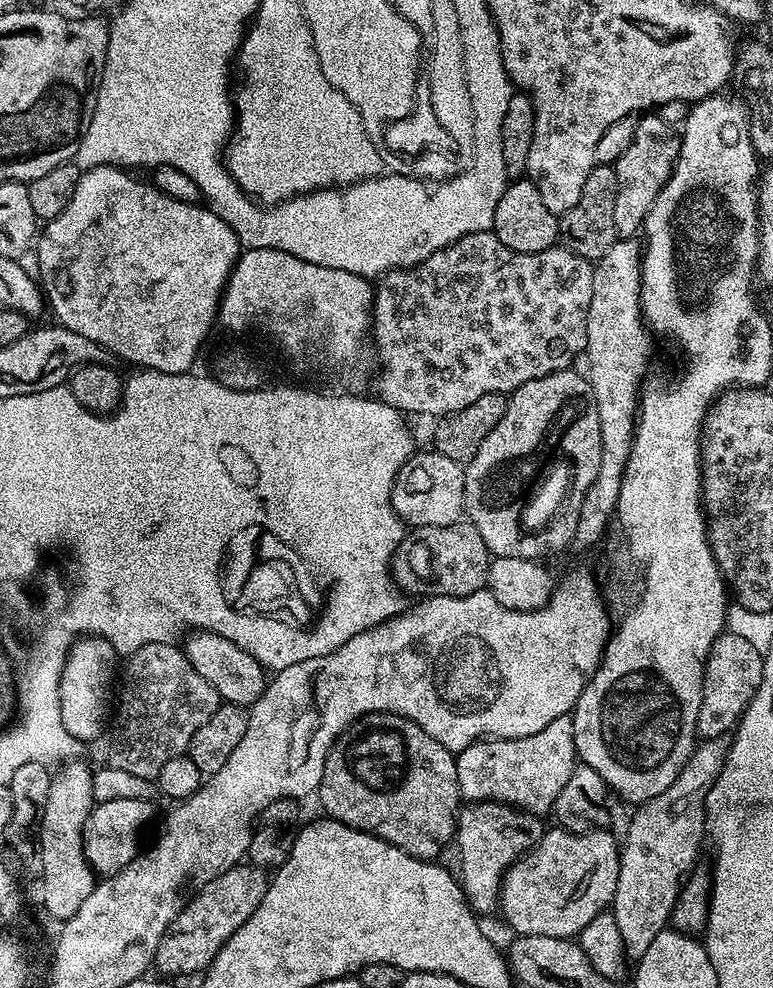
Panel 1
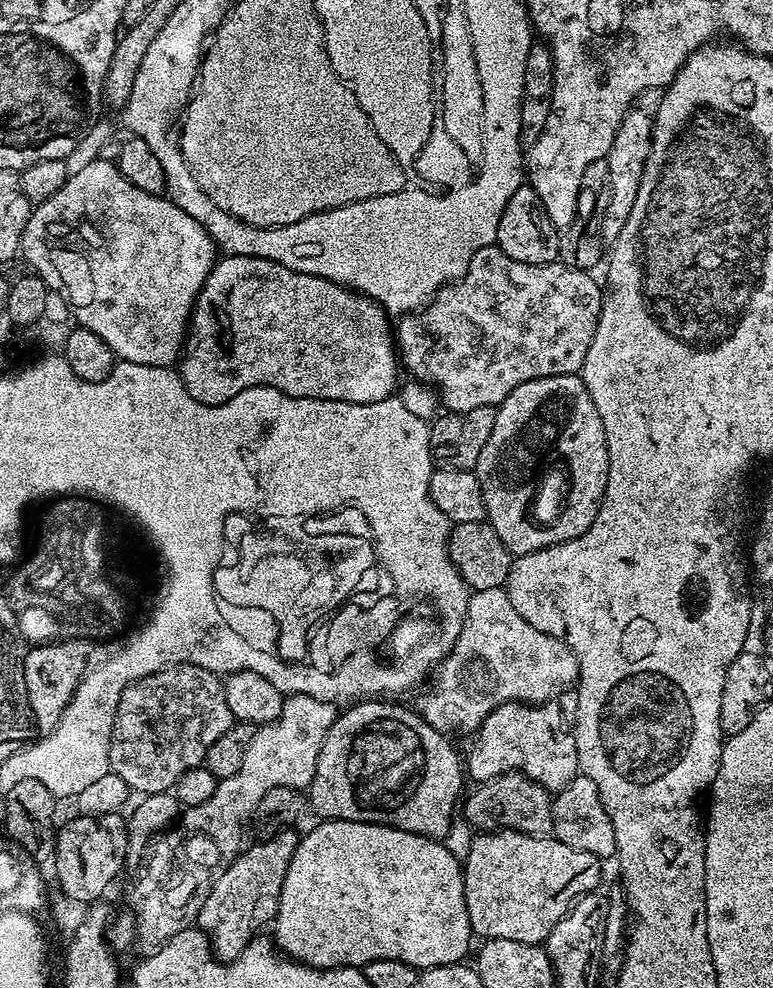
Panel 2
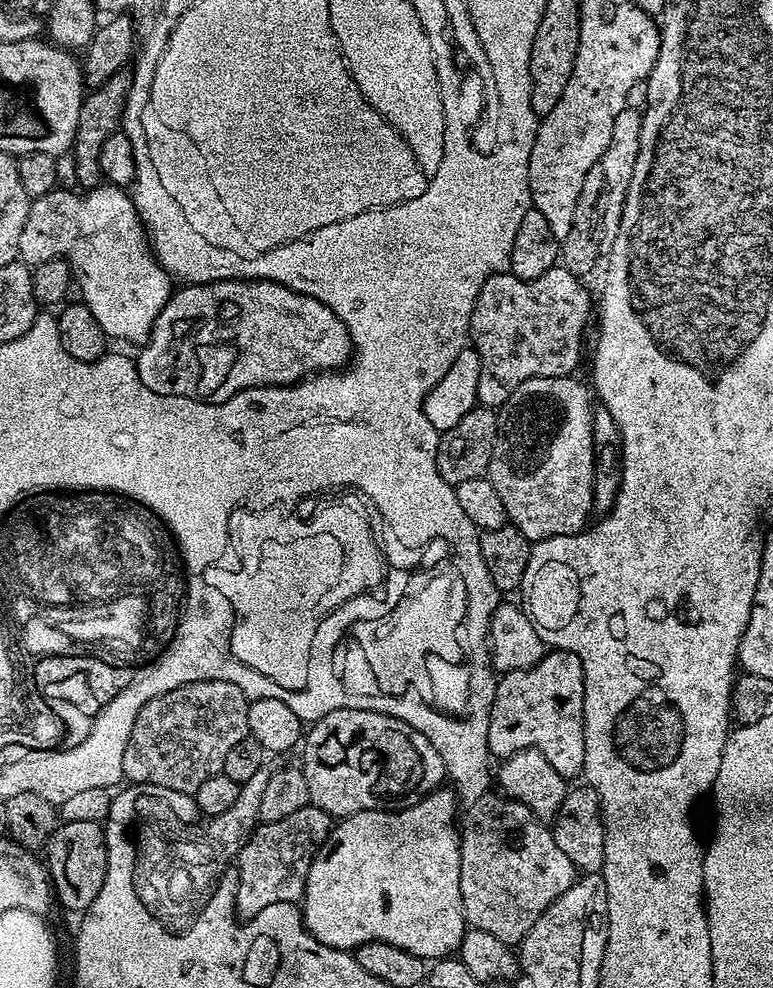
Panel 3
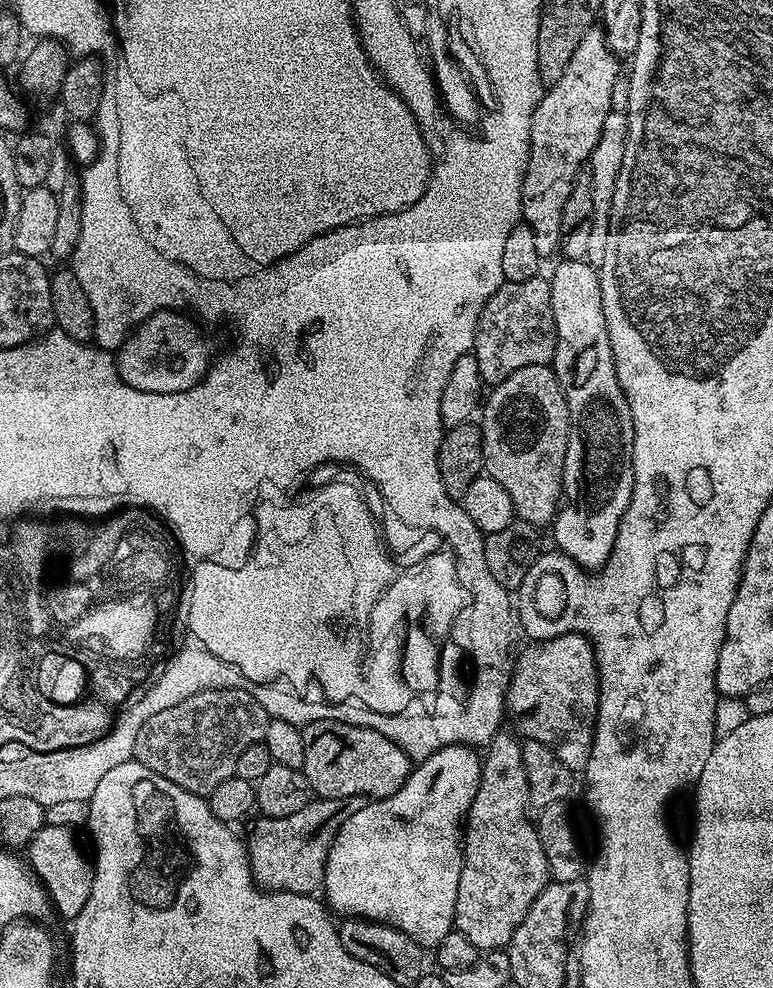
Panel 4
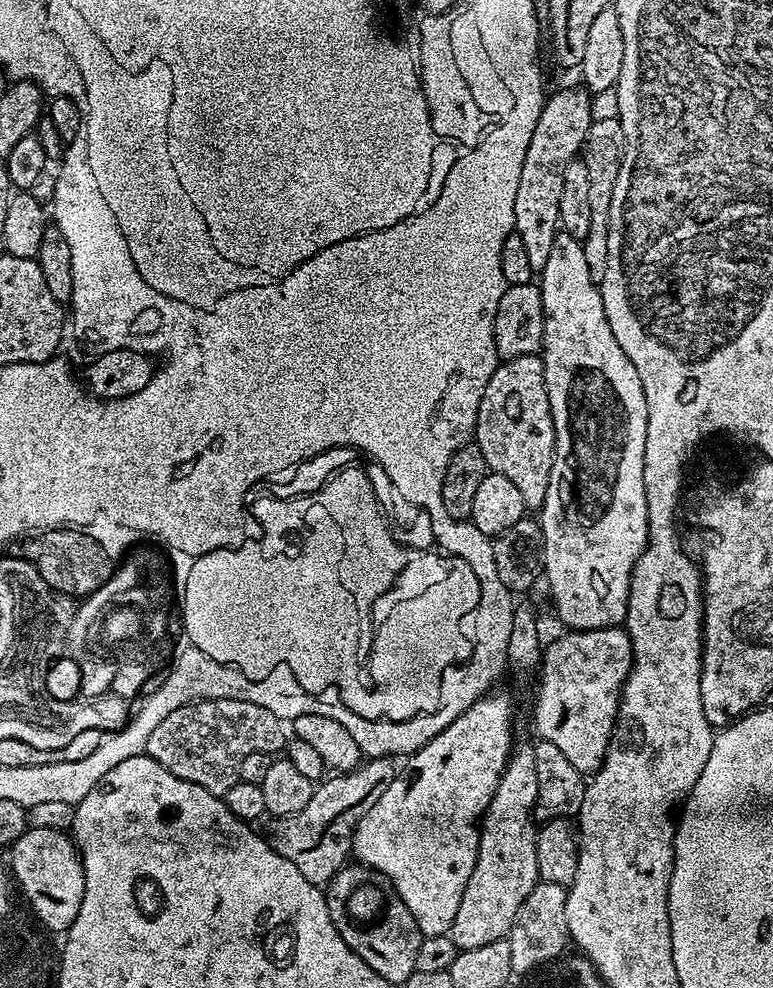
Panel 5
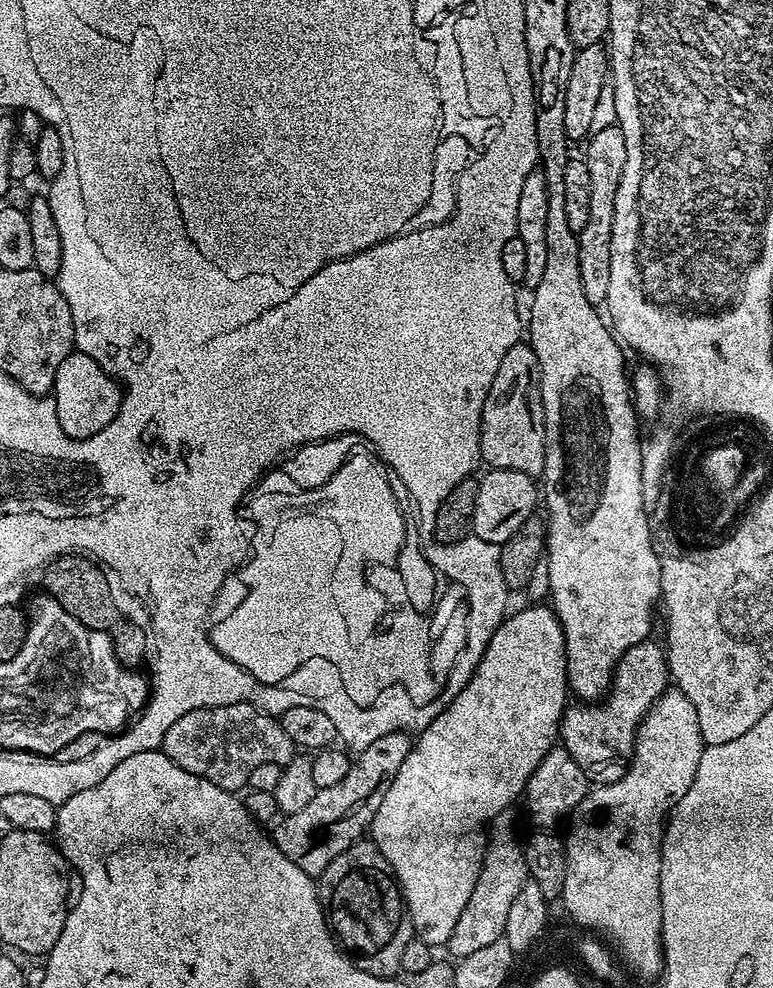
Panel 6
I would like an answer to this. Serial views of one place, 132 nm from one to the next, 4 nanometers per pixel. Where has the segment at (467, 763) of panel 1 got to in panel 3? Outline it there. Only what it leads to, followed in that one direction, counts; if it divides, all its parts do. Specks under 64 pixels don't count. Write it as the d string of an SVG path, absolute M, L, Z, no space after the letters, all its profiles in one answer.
M549 651L533 668L505 672L497 679L488 751L493 757L507 758L527 748L541 752L569 782L584 771L584 671L573 652Z

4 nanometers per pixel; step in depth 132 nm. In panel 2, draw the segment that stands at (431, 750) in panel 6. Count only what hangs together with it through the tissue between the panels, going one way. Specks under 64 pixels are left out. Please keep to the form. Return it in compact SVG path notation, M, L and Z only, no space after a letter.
M324 820L317 828L312 828L301 835L298 846L290 858L290 870L286 870L286 882L282 882L280 908L276 911L274 921L274 943L283 955L306 964L309 968L359 968L374 962L378 958L394 958L398 962L406 962L417 970L458 964L465 959L468 943L474 940L470 926L470 918L466 914L466 898L464 897L464 869L461 861L446 850L446 846L429 836L410 834L406 830L388 828L384 824L367 824L366 822L350 822L349 820Z

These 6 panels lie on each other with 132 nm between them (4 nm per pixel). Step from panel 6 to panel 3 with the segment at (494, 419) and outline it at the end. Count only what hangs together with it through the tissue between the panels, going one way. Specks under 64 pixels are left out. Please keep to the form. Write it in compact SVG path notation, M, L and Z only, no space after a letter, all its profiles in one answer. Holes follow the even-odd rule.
M575 375L559 376L558 378L530 378L510 394L508 400L499 405L498 415L496 417L496 437L494 438L494 450L490 454L488 471L486 478L498 490L498 498L502 498L505 517L510 521L511 527L519 530L530 542L537 540L549 540L555 536L575 536L589 523L588 515L593 515L592 506L592 487L596 475L596 445L592 443L592 413L594 406L588 402L590 392L587 387L576 381ZM548 500L560 500L560 508L548 508Z

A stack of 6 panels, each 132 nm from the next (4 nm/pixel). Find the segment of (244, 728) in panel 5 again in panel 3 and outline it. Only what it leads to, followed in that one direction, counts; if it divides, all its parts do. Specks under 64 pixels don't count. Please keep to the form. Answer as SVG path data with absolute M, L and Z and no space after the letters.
M199 680L198 682L190 682L178 686L174 690L170 690L161 696L150 698L150 702L146 702L138 714L134 718L134 726L130 730L130 738L126 750L122 754L122 770L124 771L124 780L130 782L133 780L136 784L153 784L156 788L165 788L168 792L180 792L176 794L193 794L202 782L214 775L223 773L226 754L233 746L238 746L238 742L249 739L249 730L247 726L247 712L250 700L245 696L244 691L238 686L234 686L230 682L222 682L221 680Z

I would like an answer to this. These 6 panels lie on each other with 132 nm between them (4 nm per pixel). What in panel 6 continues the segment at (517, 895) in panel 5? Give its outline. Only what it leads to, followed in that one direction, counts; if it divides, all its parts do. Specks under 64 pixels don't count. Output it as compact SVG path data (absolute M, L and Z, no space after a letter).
M508 828L501 832L493 831L484 849L482 870L478 874L478 882L474 882L470 902L466 902L466 907L462 909L462 915L454 926L454 934L450 934L446 945L446 951L452 958L461 960L466 958L466 954L474 954L479 948L490 946L490 942L503 940L510 906L518 895L518 890L522 890L522 886L527 883L528 867L521 841L516 841Z

